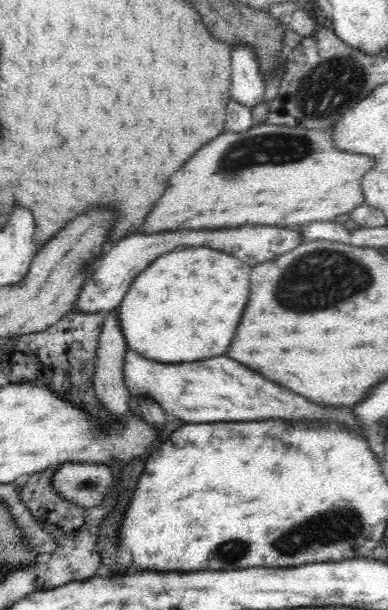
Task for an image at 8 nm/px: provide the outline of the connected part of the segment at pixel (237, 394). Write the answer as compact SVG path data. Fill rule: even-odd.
M127 347L124 357L125 387L135 399L149 397L159 403L169 415L185 423L215 423L215 421L265 421L265 419L337 419L355 432L360 427L349 409L323 409L289 389L263 379L241 363L229 357L211 357L207 361L163 365L139 357Z

